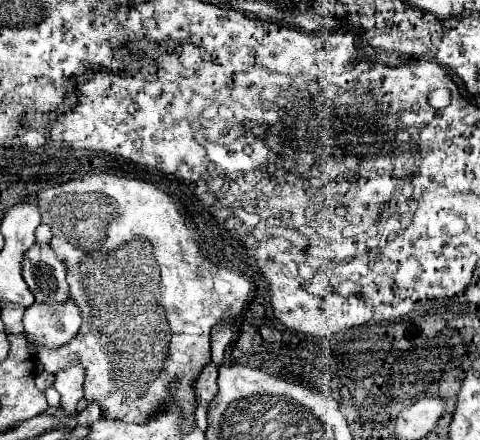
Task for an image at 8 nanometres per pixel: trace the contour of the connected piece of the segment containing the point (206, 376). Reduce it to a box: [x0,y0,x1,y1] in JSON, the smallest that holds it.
[198,361,218,405]

